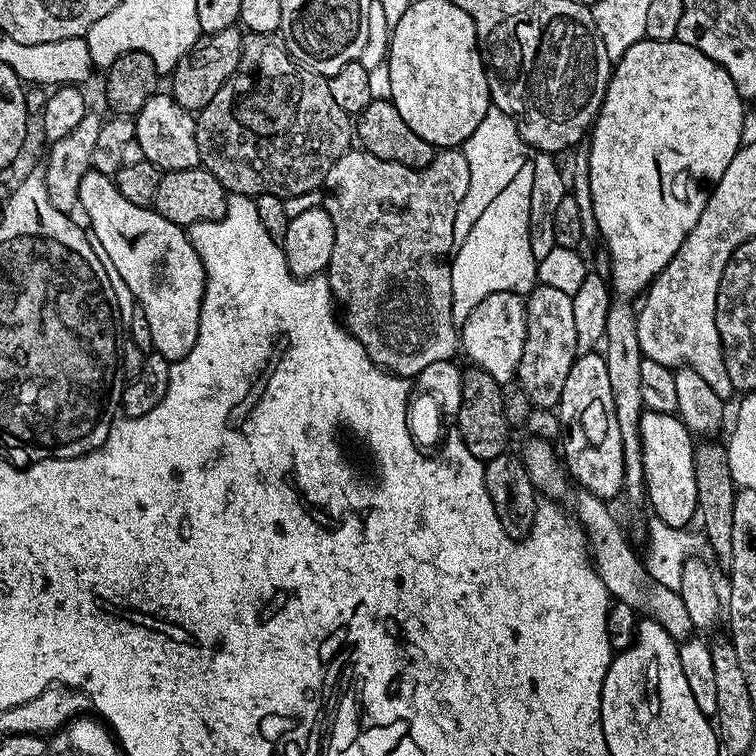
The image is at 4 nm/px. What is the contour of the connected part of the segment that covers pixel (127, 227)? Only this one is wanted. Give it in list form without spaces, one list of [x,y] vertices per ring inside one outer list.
[[[89,170],[78,186],[79,211],[88,219],[87,227],[97,236],[114,262],[115,269],[129,287],[135,303],[146,310],[150,321],[152,347],[162,358],[175,362],[186,358],[198,342],[198,322],[204,297],[204,267],[187,231],[174,222],[166,222],[153,207],[134,206],[118,194],[113,177]]]

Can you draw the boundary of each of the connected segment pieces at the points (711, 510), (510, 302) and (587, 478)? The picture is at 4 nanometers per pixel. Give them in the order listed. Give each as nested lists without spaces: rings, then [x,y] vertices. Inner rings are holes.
[[[704,438],[694,447],[694,486],[698,490],[696,516],[698,524],[704,527],[703,539],[712,547],[721,569],[727,570],[732,565],[732,519],[734,518],[734,500],[738,491],[730,474],[728,450],[719,439]]]
[[[495,292],[490,298],[482,298],[478,306],[466,318],[458,332],[462,352],[469,356],[475,367],[486,370],[501,386],[516,380],[518,362],[522,362],[522,350],[526,342],[526,300],[519,292]]]
[[[599,351],[577,356],[574,366],[570,366],[566,386],[562,386],[559,412],[560,428],[564,431],[562,460],[567,475],[572,475],[581,484],[579,487],[583,491],[594,494],[605,502],[612,502],[619,492],[621,495],[624,488],[622,434],[618,430],[618,418],[614,418],[614,394],[610,394],[606,362]]]

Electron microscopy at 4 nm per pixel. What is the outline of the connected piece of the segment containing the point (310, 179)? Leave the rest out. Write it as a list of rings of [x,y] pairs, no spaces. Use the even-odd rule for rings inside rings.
[[[252,34],[244,41],[244,52],[240,56],[240,65],[236,67],[236,73],[224,83],[222,90],[218,90],[218,94],[214,94],[214,98],[210,98],[207,106],[196,116],[196,137],[198,138],[198,154],[201,165],[210,174],[214,174],[214,178],[218,178],[218,182],[222,182],[225,192],[234,196],[251,196],[253,198],[262,194],[274,194],[287,198],[294,194],[315,192],[323,185],[326,174],[330,174],[330,166],[334,166],[334,162],[338,162],[338,158],[342,158],[342,154],[349,151],[351,144],[348,143],[353,143],[354,140],[354,124],[350,119],[350,113],[342,110],[334,102],[325,77],[319,76],[317,72],[311,72],[302,64],[297,64],[279,39],[268,34]]]

